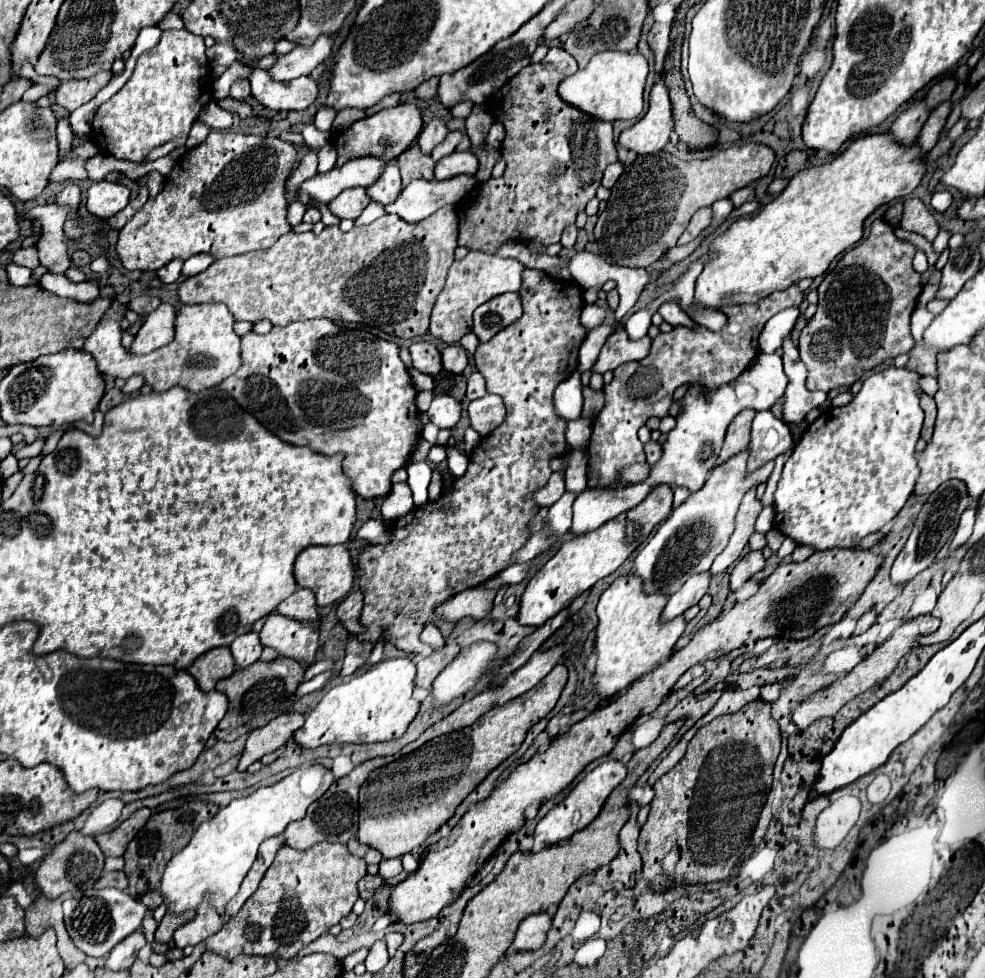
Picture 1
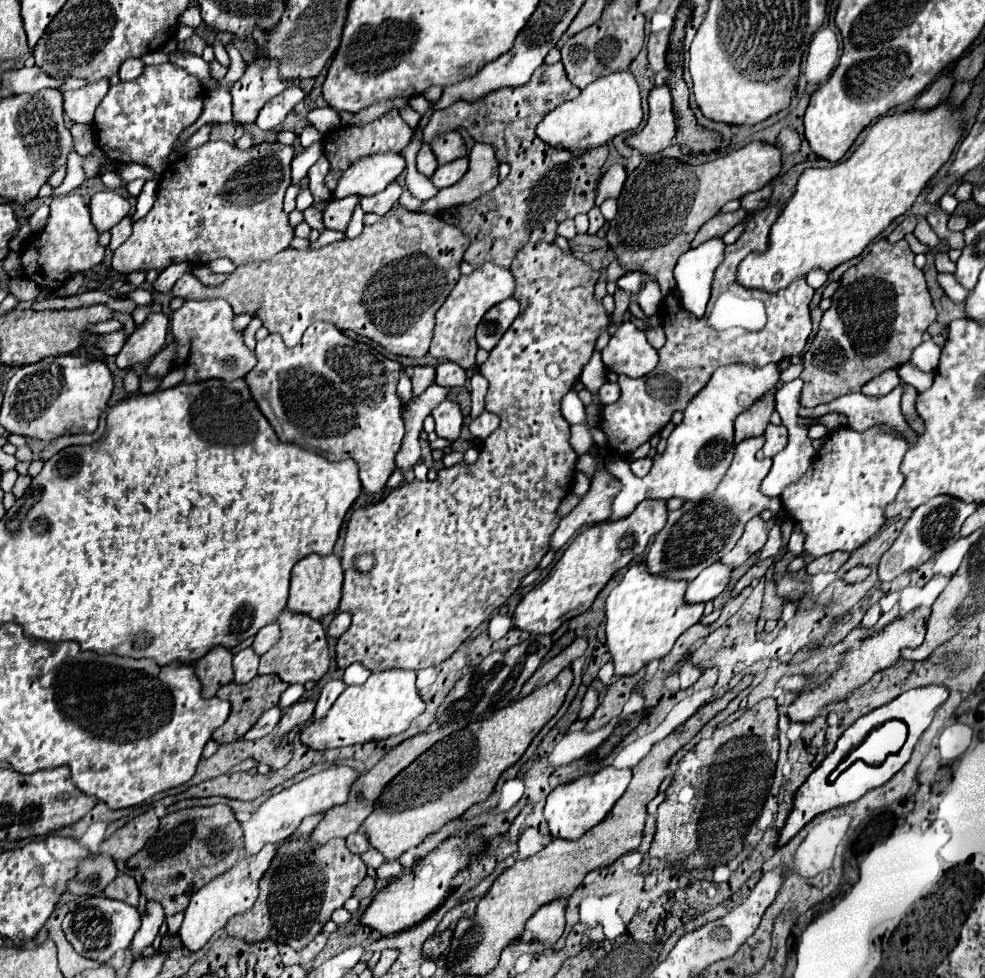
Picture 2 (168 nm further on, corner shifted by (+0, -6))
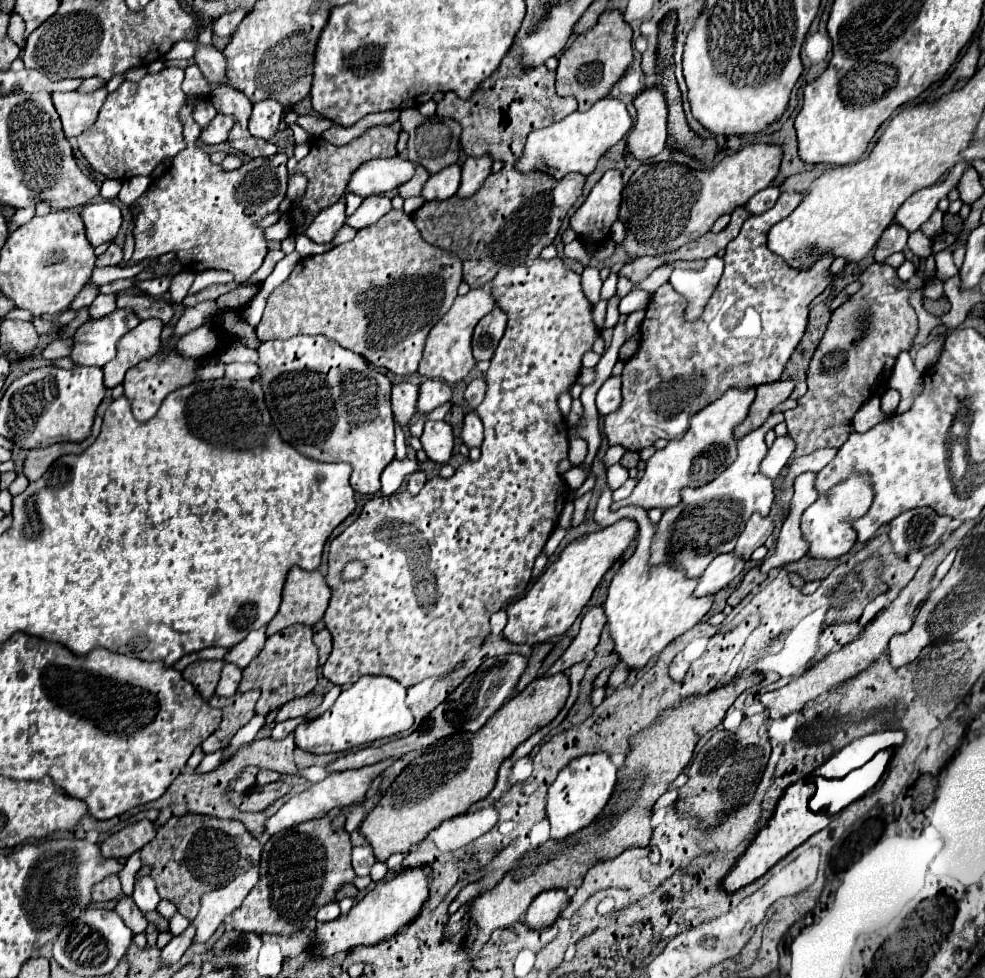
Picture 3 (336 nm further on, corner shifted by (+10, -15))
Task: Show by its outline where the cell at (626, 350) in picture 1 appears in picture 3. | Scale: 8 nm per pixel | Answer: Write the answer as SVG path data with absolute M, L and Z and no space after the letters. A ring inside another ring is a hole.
M644 310L634 312L634 314L628 316L628 320L626 320L626 340L630 340L634 334L638 334L642 320L644 320Z

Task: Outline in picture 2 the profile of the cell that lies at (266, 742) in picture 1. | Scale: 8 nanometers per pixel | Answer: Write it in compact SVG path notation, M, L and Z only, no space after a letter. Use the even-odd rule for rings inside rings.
M298 701L292 707L288 707L278 723L278 735L276 735L278 741L282 735L286 735L296 725L304 725L310 719L310 715L314 713L314 707L316 707L316 701Z

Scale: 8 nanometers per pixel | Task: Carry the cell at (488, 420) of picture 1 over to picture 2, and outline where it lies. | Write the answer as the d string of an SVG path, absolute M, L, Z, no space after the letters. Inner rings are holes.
M484 411L478 419L474 419L474 421L470 423L470 431L472 431L474 437L478 437L478 439L486 439L492 431L498 429L498 425L500 425L498 415Z

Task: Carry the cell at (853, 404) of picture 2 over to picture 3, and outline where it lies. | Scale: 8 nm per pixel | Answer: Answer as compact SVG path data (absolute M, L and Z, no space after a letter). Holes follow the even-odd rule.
M783 413L771 415L762 428L738 440L738 456L734 464L730 464L716 480L708 482L704 488L686 488L682 492L682 504L668 508L656 526L648 560L650 566L674 564L680 566L688 578L698 578L716 556L732 552L740 532L754 512L768 516L772 506L772 480L764 478L760 472L760 460L768 450L764 434L768 428L783 421Z

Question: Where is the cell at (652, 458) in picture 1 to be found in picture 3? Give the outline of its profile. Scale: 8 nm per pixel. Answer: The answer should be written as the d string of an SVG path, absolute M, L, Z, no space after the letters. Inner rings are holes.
M628 478L618 490L614 490L614 500L622 500L622 498L628 498L630 494L632 494L632 490L634 490L634 486L638 484L638 480L636 478Z

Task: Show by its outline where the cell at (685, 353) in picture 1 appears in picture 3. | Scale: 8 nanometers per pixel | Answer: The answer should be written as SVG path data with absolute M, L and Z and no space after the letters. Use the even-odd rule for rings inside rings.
M786 192L780 194L776 204L766 210L764 214L750 216L740 234L726 246L726 266L724 274L704 310L704 316L694 322L684 320L684 300L676 294L676 290L670 284L662 284L650 300L650 306L646 310L646 318L642 322L642 342L638 352L626 362L622 370L622 404L616 412L610 412L604 416L604 434L608 438L608 444L614 446L624 446L626 450L642 450L652 446L658 438L668 438L676 440L680 438L690 424L690 416L696 414L700 408L704 408L708 402L716 400L716 396L722 396L724 390L732 384L738 384L740 388L744 386L760 386L768 384L780 378L780 374L786 368L786 362L790 360L792 352L802 340L802 334L806 330L808 322L808 306L810 302L832 282L832 276L828 274L828 268L832 264L832 258L822 256L818 264L812 266L812 270L794 270L788 268L774 252L766 248L766 236L768 230L786 218L802 200L802 194L798 192ZM728 294L736 294L744 298L744 304L754 308L760 318L762 318L762 334L752 340L724 340L724 342L714 342L714 338L708 334L708 322L710 322L710 312L716 312L710 306L720 306L722 300Z

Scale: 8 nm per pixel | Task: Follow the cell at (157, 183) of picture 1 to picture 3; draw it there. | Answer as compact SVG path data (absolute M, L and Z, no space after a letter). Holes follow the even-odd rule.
M144 176L126 180L126 182L122 184L122 190L120 190L120 194L118 194L118 200L120 200L122 204L128 204L128 206L134 204L134 202L146 192L148 184L150 184L150 178L144 178Z

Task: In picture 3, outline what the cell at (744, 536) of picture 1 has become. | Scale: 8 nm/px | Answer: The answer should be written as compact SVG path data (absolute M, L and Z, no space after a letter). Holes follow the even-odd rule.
M752 516L744 528L744 532L738 538L738 544L734 548L734 556L748 560L752 556L752 552L762 546L766 542L766 538L772 534L774 524L772 518L764 518L764 516Z

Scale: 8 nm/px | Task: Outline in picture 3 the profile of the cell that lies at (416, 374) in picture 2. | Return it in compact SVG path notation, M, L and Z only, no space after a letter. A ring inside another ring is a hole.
M410 382L392 386L392 412L394 412L394 418L402 426L406 426L406 422L414 414L416 402L418 402L418 386L414 386Z

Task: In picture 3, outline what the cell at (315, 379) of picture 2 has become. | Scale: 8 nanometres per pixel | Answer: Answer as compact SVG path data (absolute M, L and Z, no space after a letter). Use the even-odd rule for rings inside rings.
M318 334L318 336L294 336L292 340L270 340L270 342L262 342L260 348L258 348L258 368L260 368L260 374L258 374L258 382L262 384L262 392L264 392L264 402L270 410L270 416L272 416L272 424L276 426L276 430L280 432L280 438L286 442L286 444L292 444L292 448L296 448L296 452L312 458L312 460L318 460L318 462L346 462L352 466L352 478L350 478L350 484L352 488L358 492L358 494L374 494L380 490L380 474L382 470L394 460L394 414L390 410L390 380L386 374L374 370L360 354L354 354L346 348L342 348L338 342Z

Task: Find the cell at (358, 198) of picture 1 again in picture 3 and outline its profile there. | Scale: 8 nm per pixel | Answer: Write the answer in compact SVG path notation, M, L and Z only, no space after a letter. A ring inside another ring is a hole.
M338 200L336 204L328 206L326 210L322 210L314 222L310 224L310 228L306 230L306 236L318 244L326 244L330 242L336 232L344 226L346 214L344 214L344 200Z

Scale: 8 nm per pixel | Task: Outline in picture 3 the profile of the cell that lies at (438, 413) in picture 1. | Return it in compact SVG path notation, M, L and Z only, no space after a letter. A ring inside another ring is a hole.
M444 420L426 422L420 442L422 442L422 446L424 446L430 460L446 464L450 460L450 456L452 456L452 446L454 446L452 426L448 422L444 422Z

